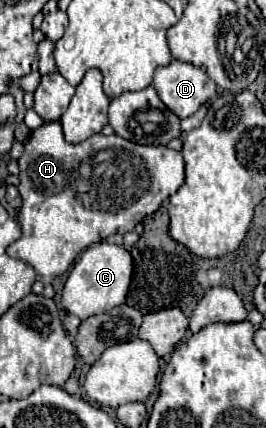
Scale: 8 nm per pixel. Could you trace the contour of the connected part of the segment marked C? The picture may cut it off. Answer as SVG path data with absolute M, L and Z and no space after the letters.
M96 242L88 246L78 260L74 262L68 280L62 290L62 306L76 314L80 320L108 312L110 308L122 304L126 300L132 278L132 256L124 246L114 246L108 242Z

